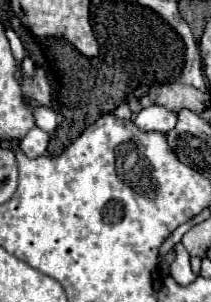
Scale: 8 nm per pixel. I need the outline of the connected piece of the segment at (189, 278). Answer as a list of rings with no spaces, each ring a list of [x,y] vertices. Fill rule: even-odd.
[[[177,244],[173,250],[175,250],[175,260],[171,264],[173,280],[177,280],[177,284],[191,284],[195,280],[195,274],[191,270],[189,252],[181,244]]]

